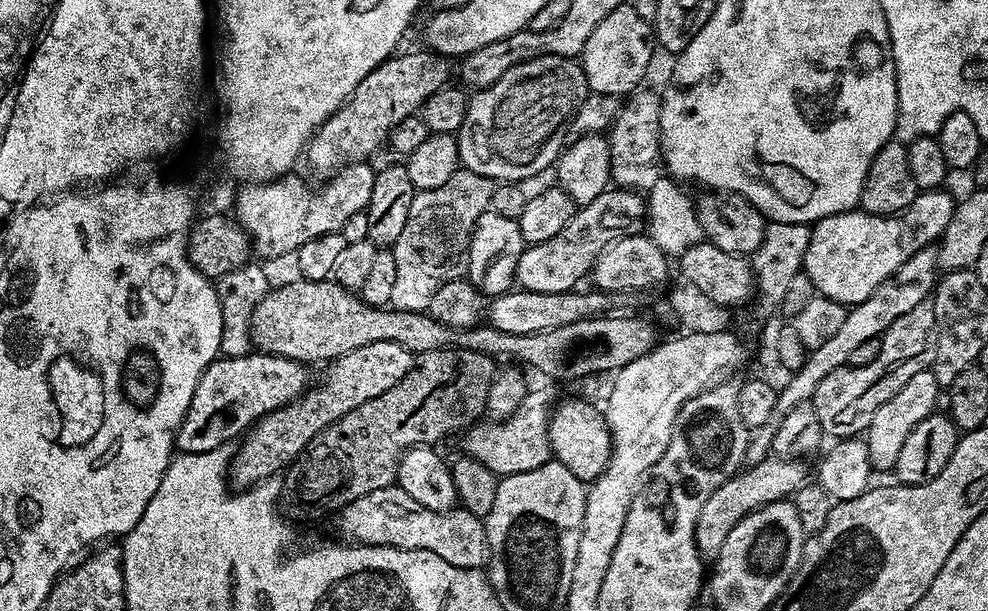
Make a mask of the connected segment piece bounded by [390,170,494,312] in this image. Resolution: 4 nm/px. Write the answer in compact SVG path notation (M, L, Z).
M457 170L442 186L431 188L425 192L417 191L410 202L410 214L406 214L406 226L402 226L402 234L398 234L396 243L390 251L394 254L394 264L398 266L398 274L394 277L394 294L391 307L397 312L428 312L431 299L438 288L451 280L461 279L468 271L468 251L470 238L478 218L489 211L492 200L493 181L482 174L474 174L467 170Z

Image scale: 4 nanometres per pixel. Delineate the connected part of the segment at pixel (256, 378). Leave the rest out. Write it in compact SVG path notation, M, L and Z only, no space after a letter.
M259 350L247 356L217 359L204 371L194 398L190 398L188 412L176 429L175 447L183 452L209 452L231 445L232 439L243 437L263 416L299 400L310 384L308 372L297 360L269 356Z

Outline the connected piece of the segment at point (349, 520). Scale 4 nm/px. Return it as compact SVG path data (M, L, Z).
M398 486L374 490L339 513L340 532L345 541L356 544L386 544L389 548L417 548L442 557L455 568L483 569L490 559L485 521L467 510L435 512L414 502Z

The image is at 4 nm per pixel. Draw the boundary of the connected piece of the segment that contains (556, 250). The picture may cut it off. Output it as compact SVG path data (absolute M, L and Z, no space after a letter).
M602 193L594 198L594 202L579 207L554 238L525 247L516 271L516 284L526 291L545 294L573 291L579 285L576 283L591 273L596 259L620 239L616 234L620 224L630 224L630 216L624 213L624 196L606 196Z

